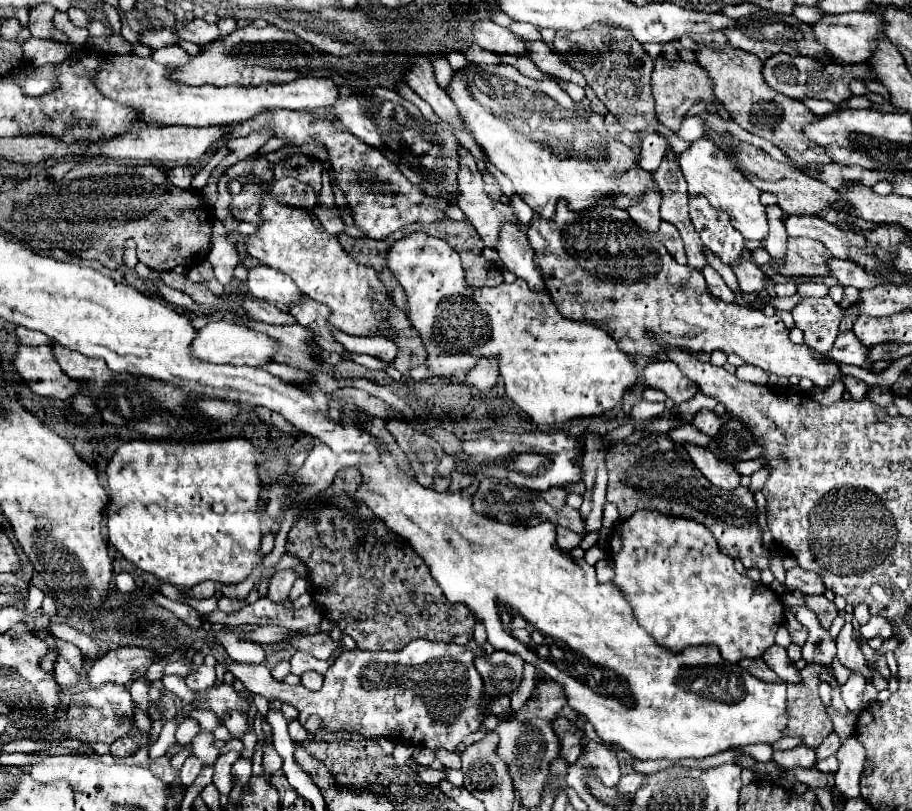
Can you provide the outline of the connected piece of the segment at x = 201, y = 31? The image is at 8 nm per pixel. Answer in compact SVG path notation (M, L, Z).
M192 19L192 21L184 21L184 29L180 31L180 35L186 39L186 41L192 41L192 43L198 43L198 45L204 45L204 43L210 43L214 39L220 39L220 31L214 23L206 23L204 19Z

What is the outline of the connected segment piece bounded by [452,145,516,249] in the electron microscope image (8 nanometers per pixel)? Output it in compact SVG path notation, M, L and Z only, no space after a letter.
M462 145L458 147L458 173L456 173L456 181L458 181L458 193L454 195L454 205L458 205L462 211L464 211L464 215L466 215L466 219L474 225L474 229L478 231L478 235L482 237L482 241L484 241L484 245L486 247L490 247L490 249L494 249L496 247L496 241L498 241L498 227L500 227L500 223L502 221L508 221L508 219L512 219L512 221L516 221L516 217L514 217L514 213L512 213L512 207L510 205L502 205L500 201L494 201L494 199L490 199L488 195L486 195L486 191L484 191L484 183L482 183L482 173L478 171L478 167L476 167L476 161L474 161L474 157L472 157L472 153L468 151L468 149L464 149Z

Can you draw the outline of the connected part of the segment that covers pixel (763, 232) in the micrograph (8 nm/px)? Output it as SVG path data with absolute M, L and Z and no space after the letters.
M696 139L692 145L676 153L676 161L680 165L680 171L684 175L684 181L688 185L688 195L704 195L714 209L722 209L724 213L730 215L730 223L734 229L738 229L746 239L764 239L768 235L768 221L766 221L766 207L760 203L760 189L750 185L744 175L740 173L738 165L726 157L710 139Z

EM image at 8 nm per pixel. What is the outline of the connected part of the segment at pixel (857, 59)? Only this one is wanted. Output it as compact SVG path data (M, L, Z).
M864 11L864 13L844 13L844 15L824 15L818 23L810 25L814 29L814 37L820 45L824 45L824 53L828 59L840 63L864 63L870 53L876 49L876 39L884 37L882 33L882 17Z

